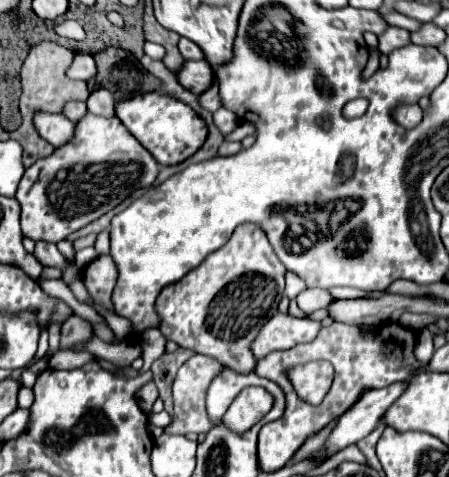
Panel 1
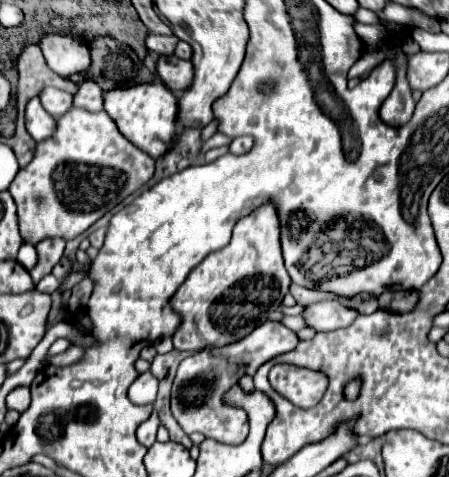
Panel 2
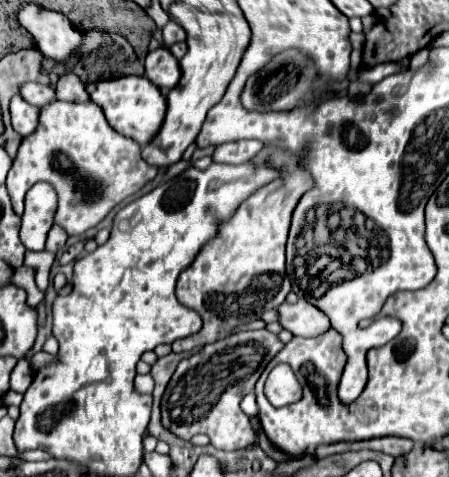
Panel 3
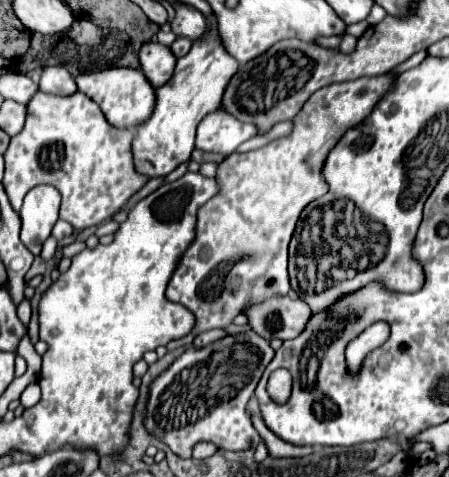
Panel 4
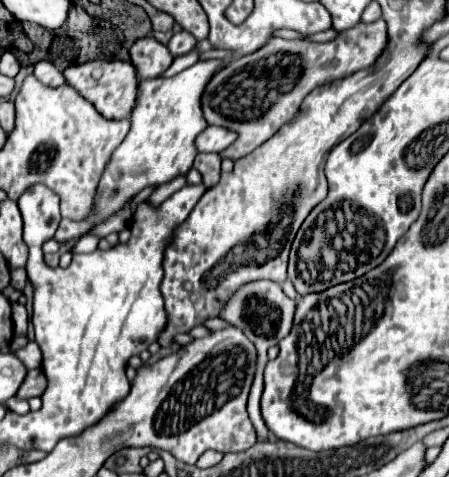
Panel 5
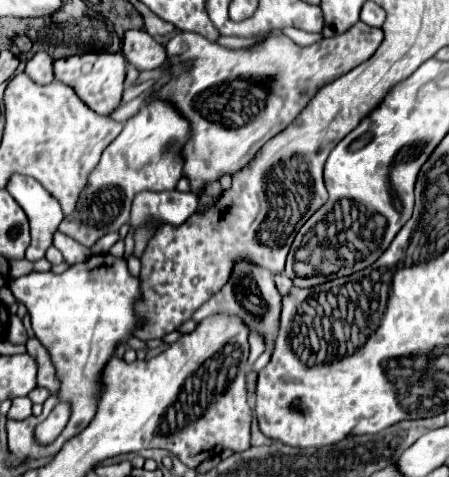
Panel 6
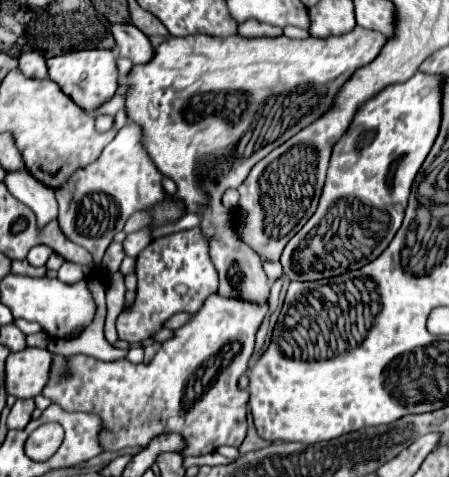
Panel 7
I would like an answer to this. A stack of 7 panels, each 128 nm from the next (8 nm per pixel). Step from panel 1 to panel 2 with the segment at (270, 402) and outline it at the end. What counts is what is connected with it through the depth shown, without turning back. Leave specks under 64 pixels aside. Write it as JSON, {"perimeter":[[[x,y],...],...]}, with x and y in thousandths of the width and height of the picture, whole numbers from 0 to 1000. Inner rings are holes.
{"perimeter":[[[597,671],[579,688],[570,688],[570,696],[552,700],[543,713],[508,721],[508,730],[445,734],[405,755],[383,809],[383,868],[401,889],[401,897],[414,910],[445,906],[459,918],[477,918],[499,931],[543,927],[552,914],[552,868],[539,855],[501,847],[494,836],[499,818],[508,818],[517,805],[530,801],[535,780],[552,780],[561,788],[579,763],[619,742],[655,734],[664,717],[668,713],[655,692],[637,688],[628,675]],[[454,834],[459,847],[450,847]]]}

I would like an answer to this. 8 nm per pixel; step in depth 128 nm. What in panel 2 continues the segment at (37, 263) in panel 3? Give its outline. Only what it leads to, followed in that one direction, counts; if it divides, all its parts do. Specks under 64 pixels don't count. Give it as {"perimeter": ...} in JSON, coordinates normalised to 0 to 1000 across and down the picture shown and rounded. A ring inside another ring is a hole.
{"perimeter":[[[49,512],[45,528],[40,528],[40,549],[58,562],[71,566],[80,553],[80,520],[71,512]],[[107,574],[96,581],[80,597],[80,608],[87,612],[102,612],[102,616],[116,616],[125,612],[134,600],[134,591],[116,574]]]}

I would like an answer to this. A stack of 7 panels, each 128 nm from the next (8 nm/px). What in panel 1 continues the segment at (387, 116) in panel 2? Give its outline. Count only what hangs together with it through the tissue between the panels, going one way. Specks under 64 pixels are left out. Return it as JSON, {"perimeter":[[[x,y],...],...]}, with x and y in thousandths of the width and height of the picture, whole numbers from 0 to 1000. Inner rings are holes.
{"perimeter":[[[927,218],[927,222],[900,222],[900,226],[886,226],[886,231],[878,235],[878,247],[882,247],[882,256],[895,260],[904,273],[918,273],[918,268],[927,268],[927,264],[940,256],[944,235],[940,235],[940,226],[935,226],[931,218]]]}

